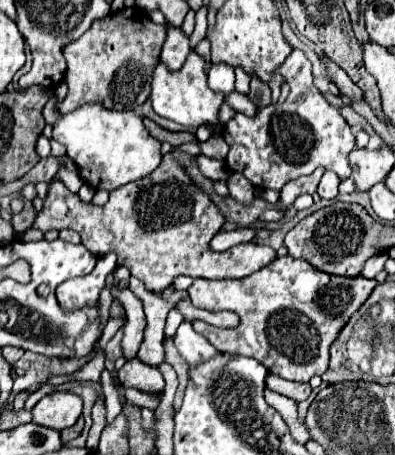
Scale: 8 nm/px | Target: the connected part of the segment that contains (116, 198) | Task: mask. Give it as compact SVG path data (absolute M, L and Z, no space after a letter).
M166 154L166 156L162 158L160 166L158 166L152 174L148 174L148 176L144 176L144 178L132 182L132 184L124 184L124 186L118 188L116 192L110 192L110 200L108 200L108 204L102 206L102 208L100 208L100 206L94 206L94 204L84 204L84 202L80 202L78 194L72 194L72 192L62 184L62 180L56 176L56 178L50 182L48 196L46 196L46 200L44 200L44 208L42 208L42 212L36 216L34 228L42 230L42 232L48 232L48 230L64 230L64 228L76 230L76 232L80 234L80 238L82 238L82 244L84 244L94 256L104 256L104 252L114 250L114 252L118 254L118 260L122 262L122 266L128 266L128 268L130 268L132 276L140 278L140 280L144 282L144 286L146 286L150 292L158 292L158 290L168 288L168 286L172 284L172 280L174 280L176 276L182 276L182 274L192 276L192 278L208 278L208 280L220 280L220 278L246 278L246 276L254 274L256 270L264 268L266 264L270 264L270 262L276 258L276 250L270 248L270 246L248 246L248 244L240 244L240 246L234 246L234 248L230 248L230 250L226 250L226 252L212 252L212 250L210 250L210 240L212 240L212 236L222 228L224 222L226 222L224 214L214 206L214 202L210 200L210 196L208 196L202 188L198 188L198 186L192 182L192 178L190 178L190 176L186 174L186 170L172 158L172 154Z

